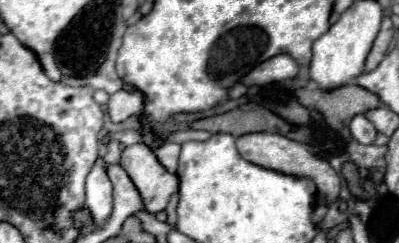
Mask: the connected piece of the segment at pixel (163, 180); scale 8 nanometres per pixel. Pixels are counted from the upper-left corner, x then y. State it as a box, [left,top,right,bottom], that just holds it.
[120,143,178,213]

